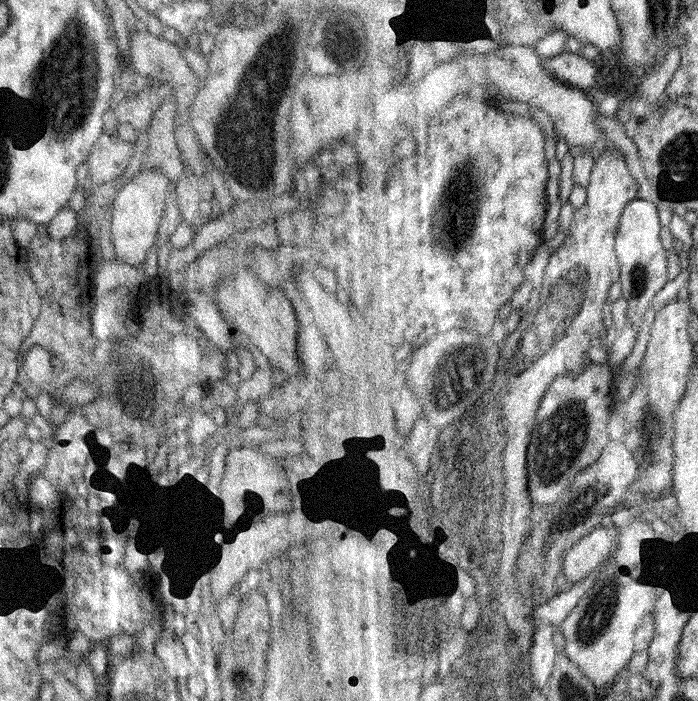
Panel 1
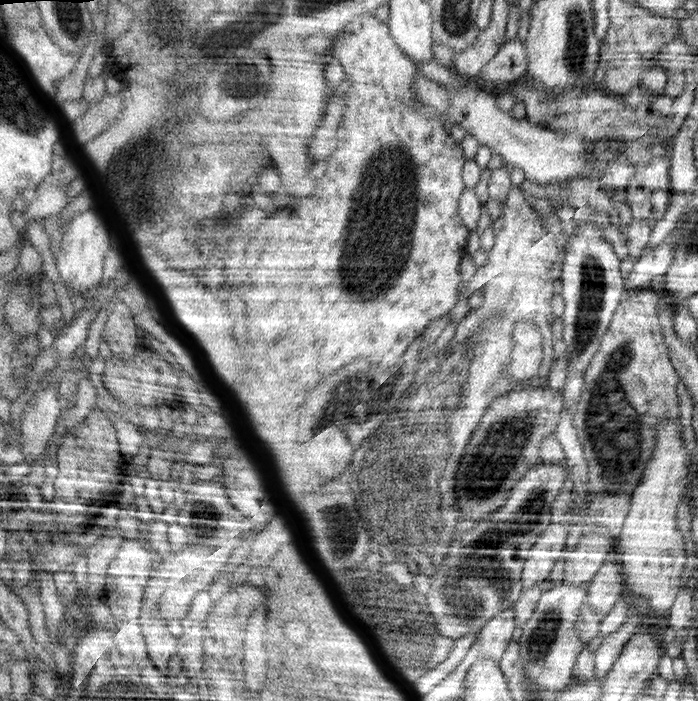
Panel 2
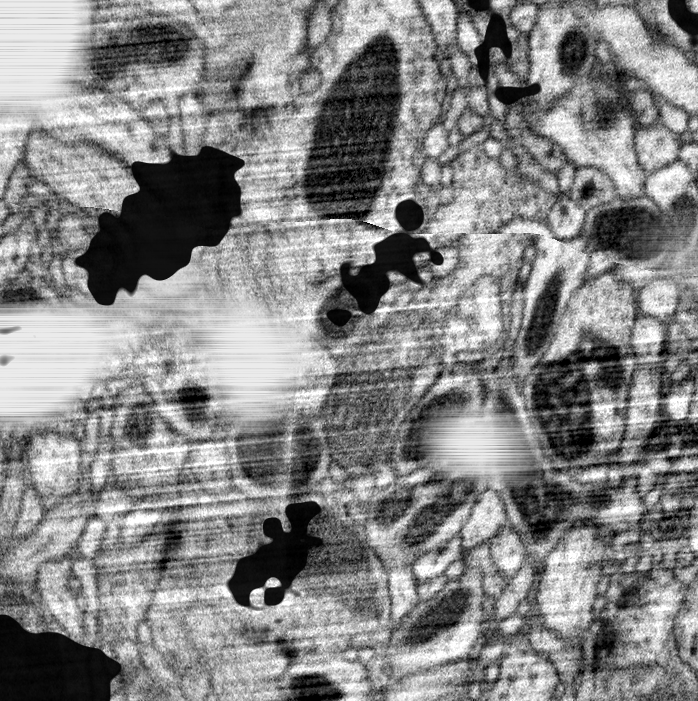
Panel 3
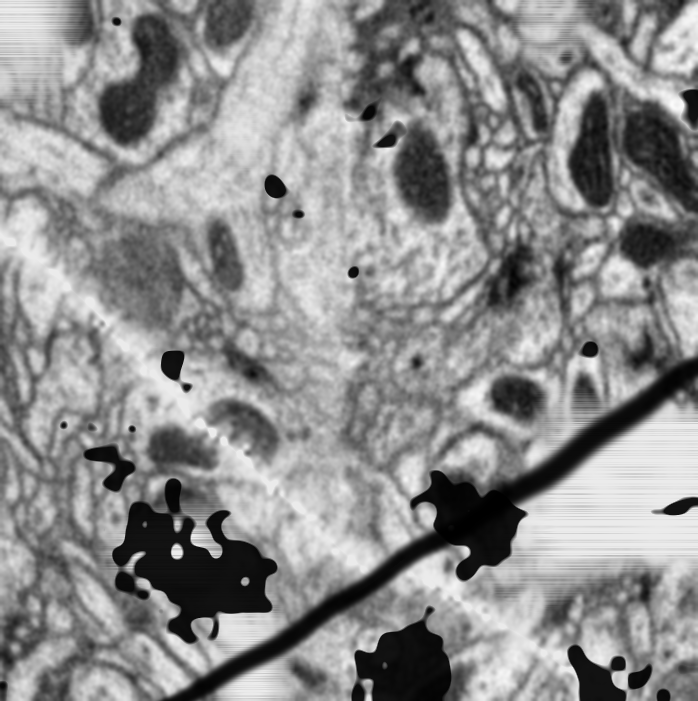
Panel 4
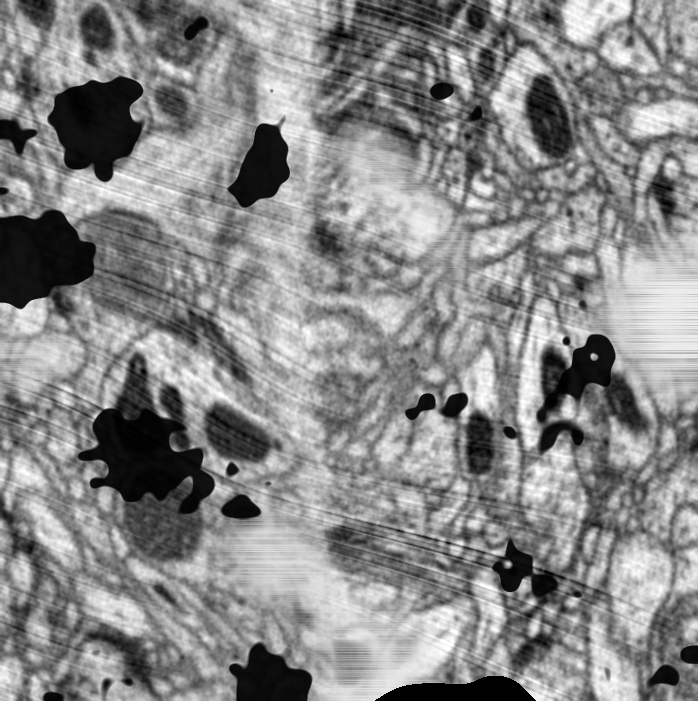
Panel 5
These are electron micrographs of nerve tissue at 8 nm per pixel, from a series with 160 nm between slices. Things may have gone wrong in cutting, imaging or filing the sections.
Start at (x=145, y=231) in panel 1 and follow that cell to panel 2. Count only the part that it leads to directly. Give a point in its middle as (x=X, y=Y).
(x=85, y=243)

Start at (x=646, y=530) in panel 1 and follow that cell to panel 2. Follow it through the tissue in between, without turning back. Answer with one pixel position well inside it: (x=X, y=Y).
(x=584, y=564)

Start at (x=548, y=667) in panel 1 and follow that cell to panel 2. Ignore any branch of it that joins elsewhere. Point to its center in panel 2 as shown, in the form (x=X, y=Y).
(x=493, y=642)

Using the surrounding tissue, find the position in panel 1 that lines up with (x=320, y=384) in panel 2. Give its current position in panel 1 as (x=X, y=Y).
(x=411, y=341)

